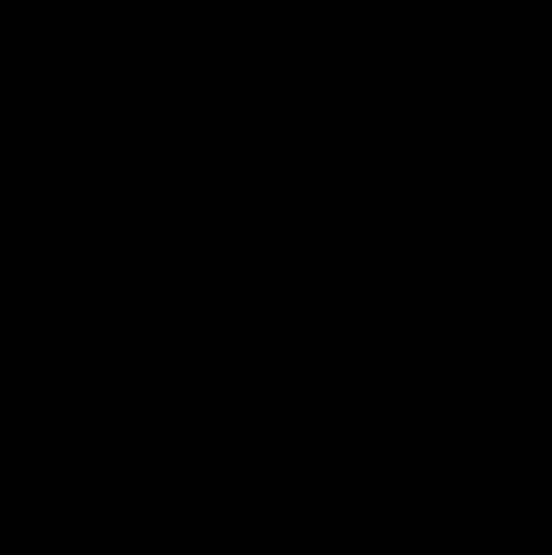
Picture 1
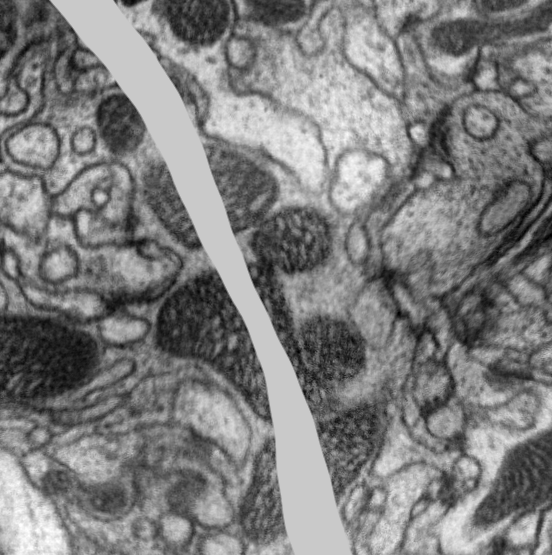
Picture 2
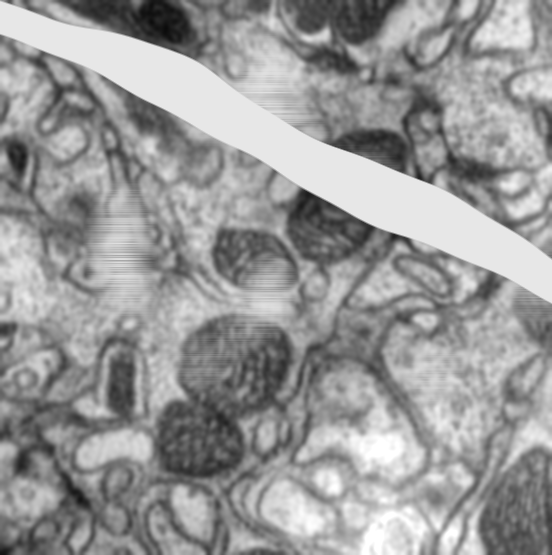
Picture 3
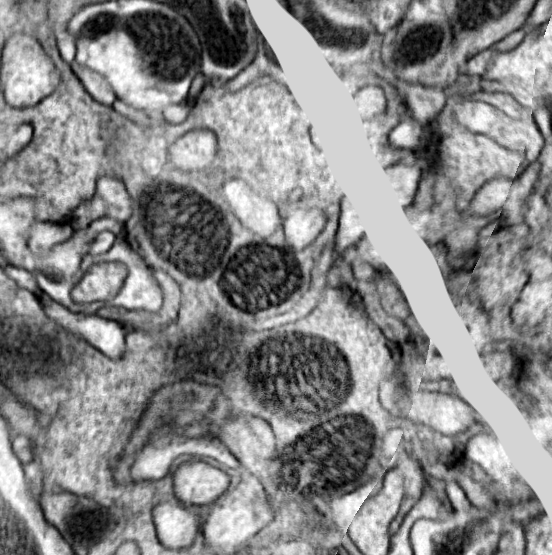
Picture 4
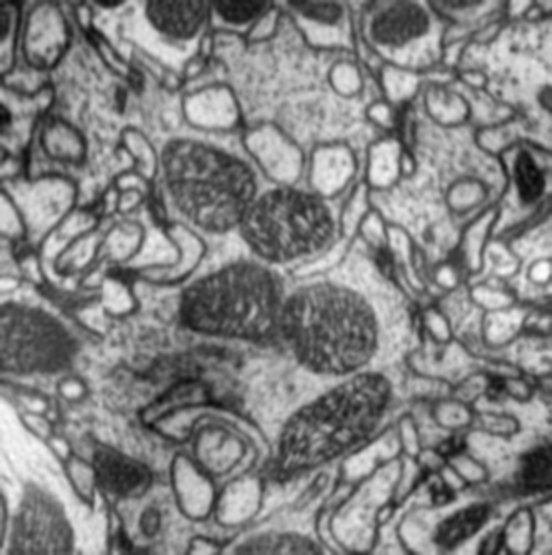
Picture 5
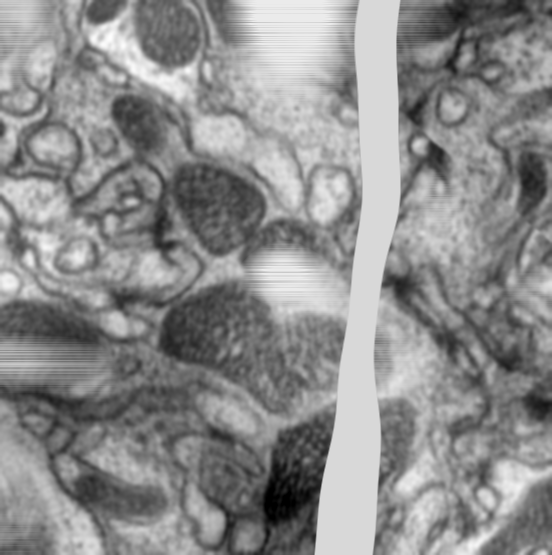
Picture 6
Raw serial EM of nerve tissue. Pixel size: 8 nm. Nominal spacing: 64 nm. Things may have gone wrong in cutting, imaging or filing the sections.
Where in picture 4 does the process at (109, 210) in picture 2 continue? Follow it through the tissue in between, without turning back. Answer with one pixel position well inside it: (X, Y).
(106, 239)

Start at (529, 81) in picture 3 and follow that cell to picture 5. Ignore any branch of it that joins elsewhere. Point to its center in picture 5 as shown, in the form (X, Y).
(7, 118)

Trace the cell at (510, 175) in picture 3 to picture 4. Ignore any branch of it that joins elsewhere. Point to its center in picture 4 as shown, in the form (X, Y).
(43, 235)

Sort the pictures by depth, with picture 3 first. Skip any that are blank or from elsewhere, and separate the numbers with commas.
3, 4, 5, 6, 2

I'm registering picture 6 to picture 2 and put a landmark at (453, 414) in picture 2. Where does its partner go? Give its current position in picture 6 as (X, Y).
(482, 438)

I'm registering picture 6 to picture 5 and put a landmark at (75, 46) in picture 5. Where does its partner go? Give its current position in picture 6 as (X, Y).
(72, 66)

